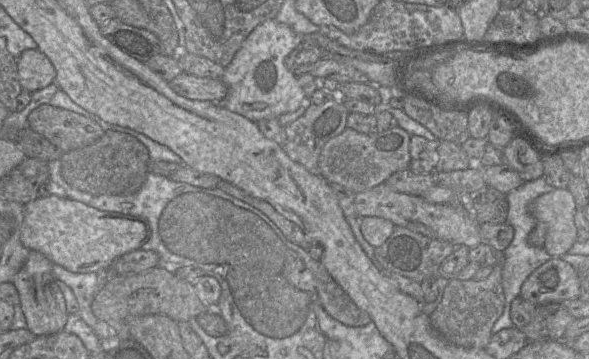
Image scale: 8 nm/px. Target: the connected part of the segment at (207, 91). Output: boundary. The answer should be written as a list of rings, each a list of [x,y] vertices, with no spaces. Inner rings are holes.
[[[184,72],[168,84],[175,93],[190,100],[220,103],[228,94],[228,88],[222,80],[197,77]]]

